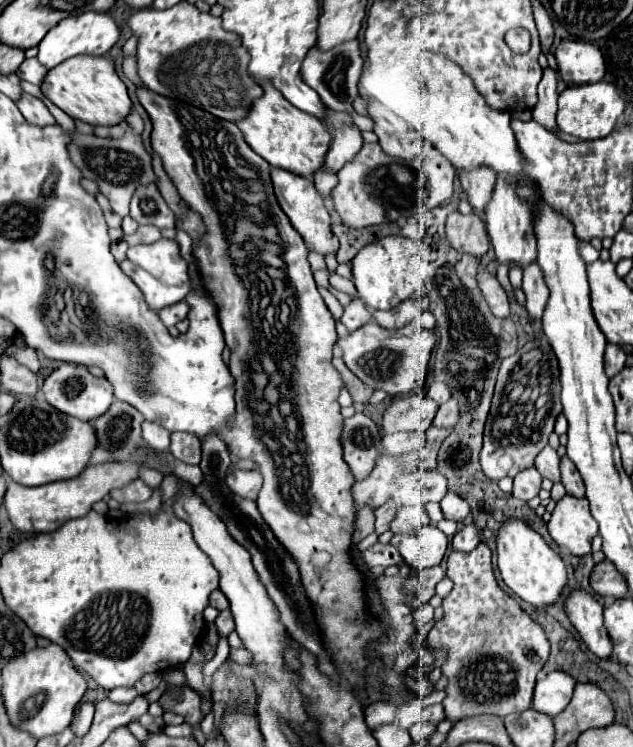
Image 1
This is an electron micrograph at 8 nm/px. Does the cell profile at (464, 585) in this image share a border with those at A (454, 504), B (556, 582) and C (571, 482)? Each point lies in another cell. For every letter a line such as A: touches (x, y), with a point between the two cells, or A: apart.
A: apart
B: touches (515, 597)
C: apart

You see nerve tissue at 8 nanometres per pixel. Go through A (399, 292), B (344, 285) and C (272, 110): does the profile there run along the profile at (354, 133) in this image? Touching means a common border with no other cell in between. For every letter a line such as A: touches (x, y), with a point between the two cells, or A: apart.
A: apart
B: apart
C: touches (329, 148)

